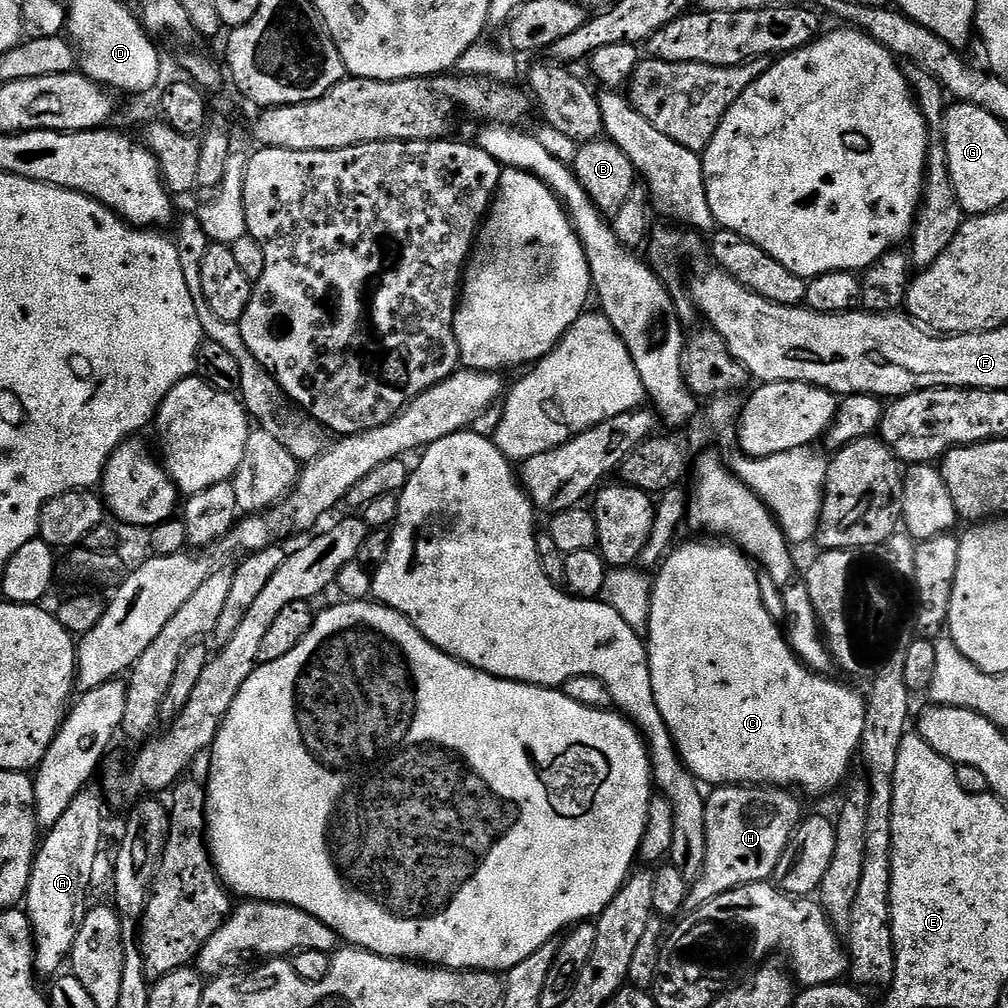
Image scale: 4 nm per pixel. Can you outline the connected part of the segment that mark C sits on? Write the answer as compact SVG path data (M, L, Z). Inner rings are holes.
M724 538L700 539L704 540L692 540L689 544L677 543L670 554L664 557L655 573L657 576L654 576L652 605L646 622L648 623L646 647L650 662L650 678L654 686L653 697L658 702L658 708L662 710L662 716L670 734L676 739L680 759L697 780L708 786L730 784L795 786L801 793L809 792L812 796L824 796L827 792L834 791L836 787L839 789L842 782L849 779L848 771L852 768L852 759L854 761L857 759L860 750L865 697L861 693L859 696L854 689L847 688L836 680L828 680L832 678L827 675L813 672L807 664L801 664L795 652L792 651L792 645L788 643L787 635L782 631L781 625L780 628L776 625L776 620L772 617L767 602L764 601L764 592L760 589L760 576L756 573L757 565L742 549Z

